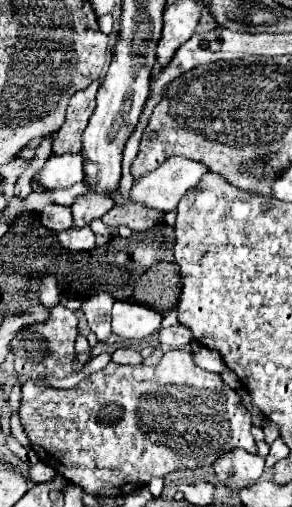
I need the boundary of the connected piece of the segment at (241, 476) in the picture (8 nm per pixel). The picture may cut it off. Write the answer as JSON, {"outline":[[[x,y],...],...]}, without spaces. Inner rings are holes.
{"outline":[[[235,448],[221,458],[215,460],[213,470],[221,484],[225,486],[239,486],[239,482],[251,484],[257,482],[263,474],[265,460],[261,456],[253,456],[243,448]]]}

